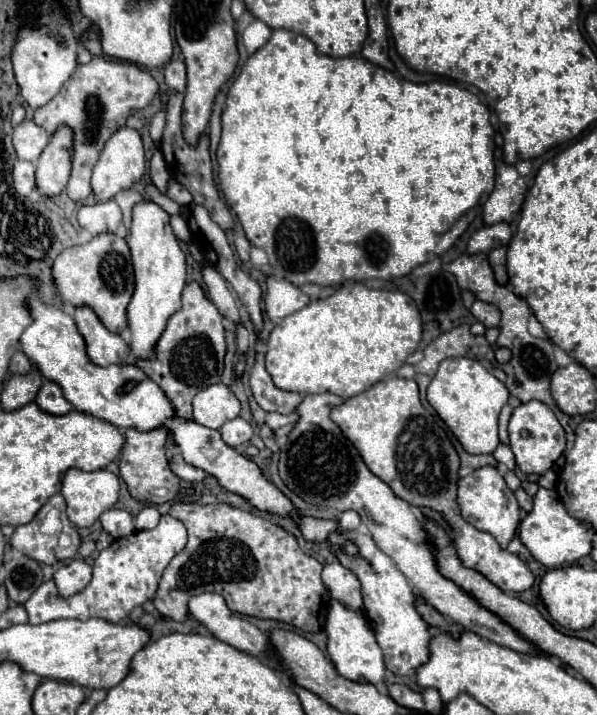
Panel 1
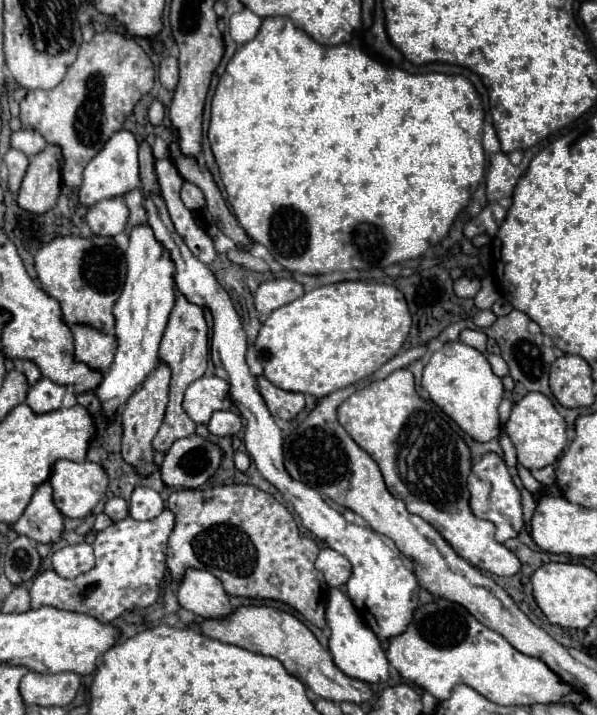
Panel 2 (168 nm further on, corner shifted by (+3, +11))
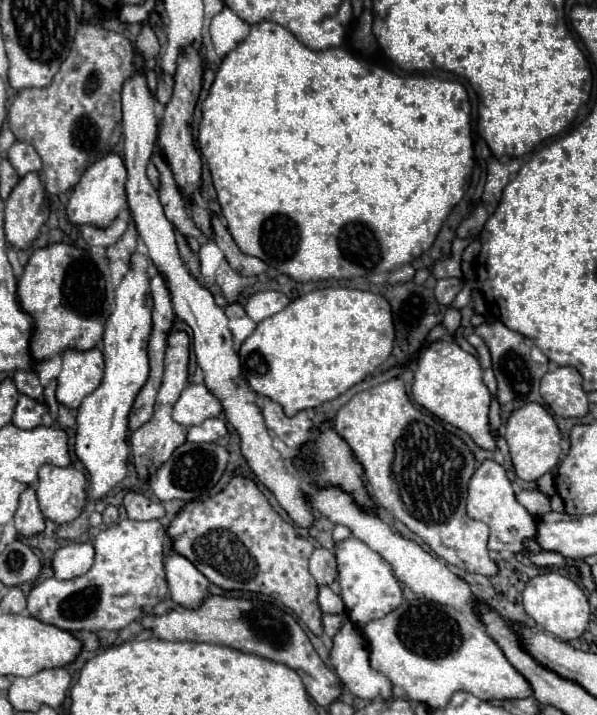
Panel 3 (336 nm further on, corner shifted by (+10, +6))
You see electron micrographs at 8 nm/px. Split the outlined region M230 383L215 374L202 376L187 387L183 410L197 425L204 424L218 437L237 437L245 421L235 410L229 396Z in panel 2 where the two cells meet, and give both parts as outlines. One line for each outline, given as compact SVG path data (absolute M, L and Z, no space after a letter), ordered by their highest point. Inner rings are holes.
M215 374L202 376L187 387L183 410L197 425L208 424L211 415L219 410L234 408L229 396L230 383Z
M235 408L231 410L219 410L211 415L211 420L206 424L209 433L218 437L237 437L241 434L245 425L244 419Z

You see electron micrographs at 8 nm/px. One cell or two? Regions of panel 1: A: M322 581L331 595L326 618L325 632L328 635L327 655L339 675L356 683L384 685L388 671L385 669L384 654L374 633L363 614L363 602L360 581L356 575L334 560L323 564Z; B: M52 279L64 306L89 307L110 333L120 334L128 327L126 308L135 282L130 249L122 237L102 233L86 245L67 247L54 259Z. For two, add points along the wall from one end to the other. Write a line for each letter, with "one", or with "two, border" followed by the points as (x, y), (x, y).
A: two, border (331, 598), (336, 598), (363, 615)
B: one

